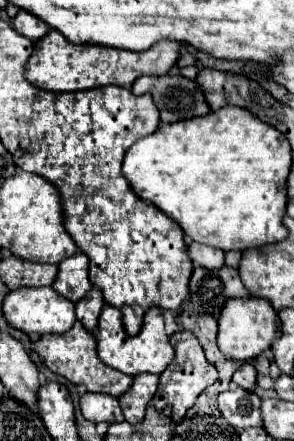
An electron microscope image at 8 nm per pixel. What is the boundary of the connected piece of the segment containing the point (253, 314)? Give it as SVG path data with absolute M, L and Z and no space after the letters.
M244 298L228 300L218 316L218 348L224 356L234 360L252 360L270 348L278 336L278 314L266 298Z

